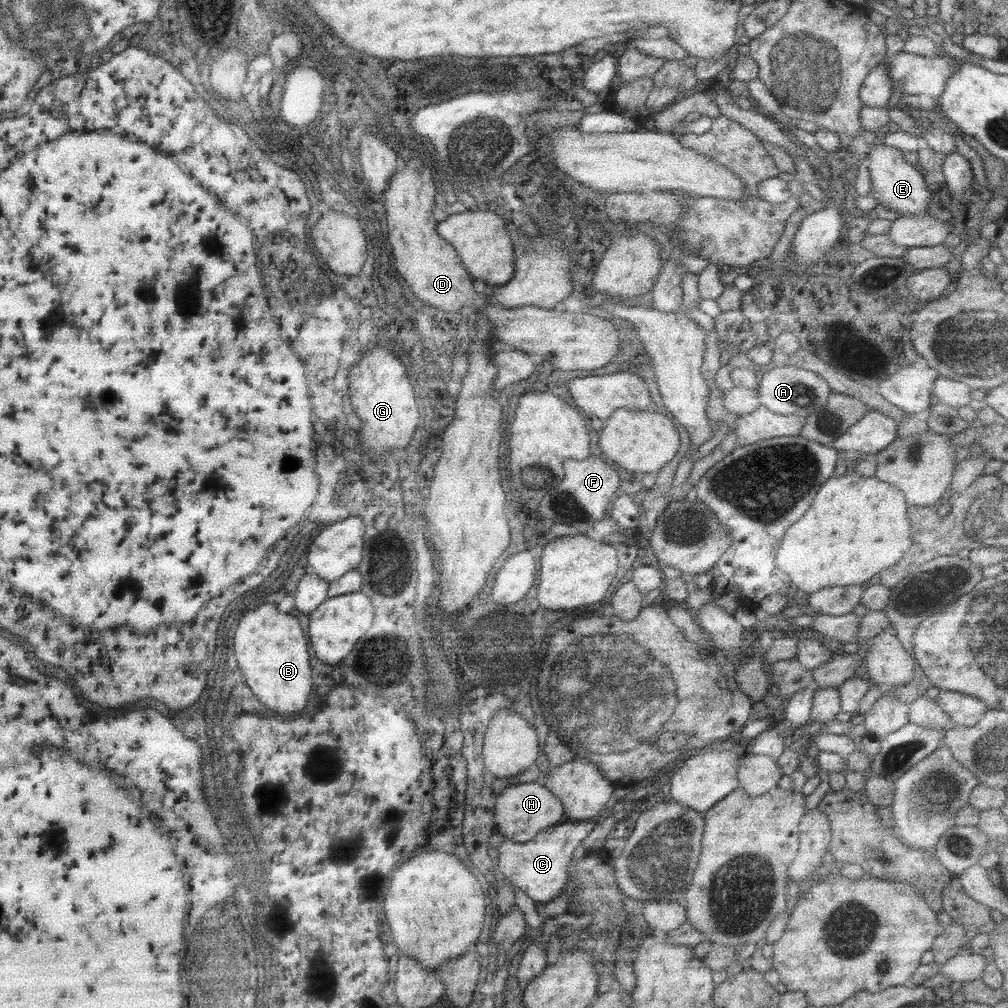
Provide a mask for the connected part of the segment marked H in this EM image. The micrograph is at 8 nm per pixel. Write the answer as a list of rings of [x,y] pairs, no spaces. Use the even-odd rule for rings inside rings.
[[[539,781],[521,784],[516,782],[501,791],[496,798],[492,812],[495,830],[505,840],[511,840],[517,844],[523,844],[535,838],[543,829],[552,827],[555,822],[559,822],[564,817],[560,800],[555,798]]]

